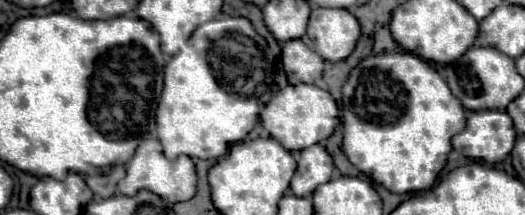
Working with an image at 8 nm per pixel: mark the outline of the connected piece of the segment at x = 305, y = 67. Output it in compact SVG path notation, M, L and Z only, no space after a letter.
M290 40L282 48L282 64L290 84L312 84L322 76L324 60L304 40Z

